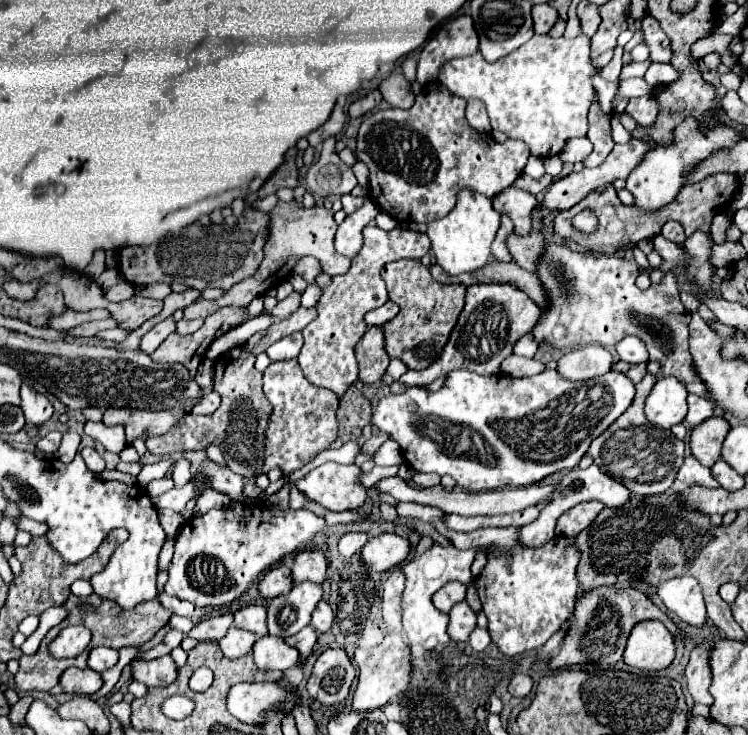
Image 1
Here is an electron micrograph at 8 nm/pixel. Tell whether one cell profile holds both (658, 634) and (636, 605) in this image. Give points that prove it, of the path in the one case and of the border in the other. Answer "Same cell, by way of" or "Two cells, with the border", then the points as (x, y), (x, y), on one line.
Two cells, with the border (622, 658), (632, 627), (640, 621), (661, 621), (676, 635)

